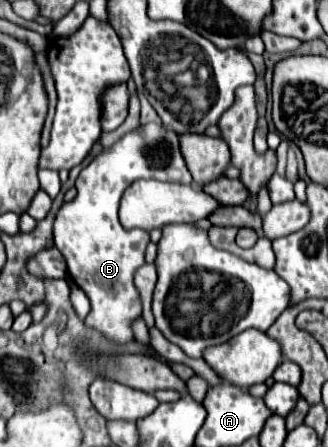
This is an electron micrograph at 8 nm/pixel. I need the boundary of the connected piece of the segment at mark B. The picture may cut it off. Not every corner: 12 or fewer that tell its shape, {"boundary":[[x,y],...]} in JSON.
{"boundary":[[124,134],[80,172],[54,244],[116,346],[142,316],[150,234],[118,206],[140,178],[192,184],[178,134]]}

